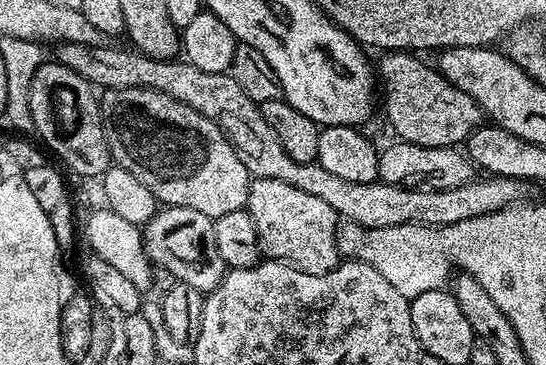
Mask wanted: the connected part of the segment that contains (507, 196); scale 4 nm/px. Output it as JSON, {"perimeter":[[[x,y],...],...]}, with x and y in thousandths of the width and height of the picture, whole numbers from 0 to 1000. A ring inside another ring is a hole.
{"perimeter":[[[108,115],[103,134],[106,134],[104,170],[159,216],[174,241],[277,238],[293,255],[308,255],[308,266],[359,299],[359,310],[374,310],[374,321],[386,326],[414,367],[425,408],[432,408],[440,441],[447,441],[447,463],[454,463],[454,474],[465,490],[520,496],[520,507],[557,518],[557,529],[571,529],[571,540],[586,540],[586,551],[608,562],[612,581],[634,611],[648,611],[656,622],[703,627],[742,611],[778,622],[819,622],[842,605],[857,605],[864,595],[908,584],[965,542],[965,504],[952,490],[932,490],[914,479],[870,485],[835,518],[804,523],[734,512],[698,496],[689,501],[630,496],[630,485],[614,485],[610,474],[601,474],[601,463],[593,463],[581,441],[571,447],[535,441],[535,430],[520,419],[520,397],[505,386],[505,364],[498,364],[491,332],[484,332],[478,290],[465,282],[462,266],[454,266],[454,255],[447,255],[447,244],[440,244],[440,233],[432,233],[432,222],[418,200],[412,205],[374,200],[374,189],[359,189],[359,178],[328,167],[324,159],[275,162],[247,134],[229,140],[222,123],[172,132]]]}

